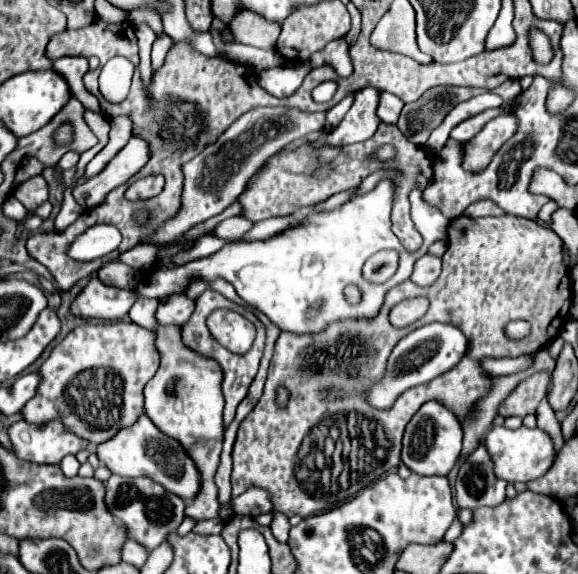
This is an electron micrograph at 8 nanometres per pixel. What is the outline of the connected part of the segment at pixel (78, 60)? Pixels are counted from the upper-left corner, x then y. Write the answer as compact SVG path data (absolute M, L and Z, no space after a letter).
M61 57L61 59L53 61L53 69L55 69L55 73L59 73L67 81L71 95L77 97L85 109L93 109L99 113L97 97L91 95L83 85L83 75L87 73L87 59L83 59L83 57Z

